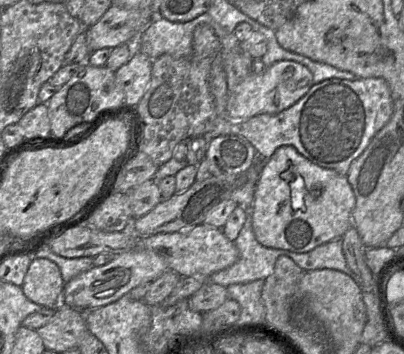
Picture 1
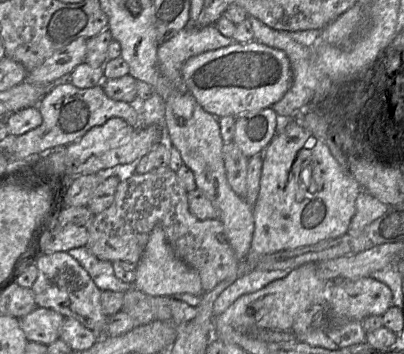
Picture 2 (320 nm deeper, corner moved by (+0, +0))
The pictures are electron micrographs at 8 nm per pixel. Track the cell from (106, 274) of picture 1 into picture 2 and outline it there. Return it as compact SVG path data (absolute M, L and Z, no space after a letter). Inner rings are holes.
M159 226L152 229L141 259L136 264L135 274L134 288L149 296L172 296L184 293L201 296L202 294L199 275L174 253L166 240L165 232Z

